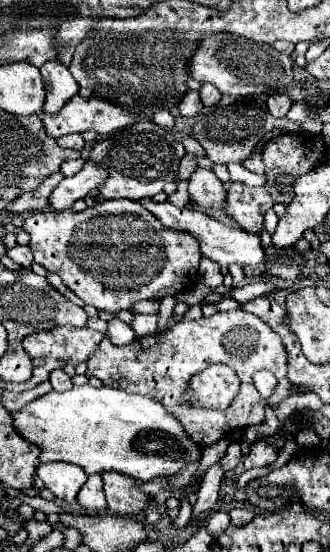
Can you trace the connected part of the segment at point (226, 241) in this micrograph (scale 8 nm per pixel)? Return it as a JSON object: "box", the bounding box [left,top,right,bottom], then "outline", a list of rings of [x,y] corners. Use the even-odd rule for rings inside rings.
{"box":[140,199,268,267],"outline":[[[142,199],[140,201],[150,213],[154,213],[158,217],[158,221],[162,221],[162,225],[170,227],[170,229],[176,229],[176,231],[186,231],[190,233],[192,237],[196,237],[196,241],[200,243],[200,251],[202,255],[210,257],[212,261],[216,261],[220,267],[228,267],[232,263],[240,265],[240,267],[256,267],[260,263],[264,263],[268,257],[266,257],[266,251],[262,249],[260,243],[260,235],[251,234],[248,231],[242,231],[242,229],[236,229],[236,227],[230,227],[226,223],[220,223],[218,219],[206,215],[204,211],[200,209],[180,209],[180,207],[174,207],[172,203],[154,203],[152,199]]]}

